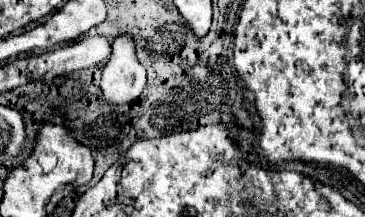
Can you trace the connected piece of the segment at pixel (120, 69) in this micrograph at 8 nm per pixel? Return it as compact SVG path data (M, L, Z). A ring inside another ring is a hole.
M119 35L113 41L113 53L103 69L101 89L109 103L123 105L137 99L145 87L147 71L137 61L131 35Z

